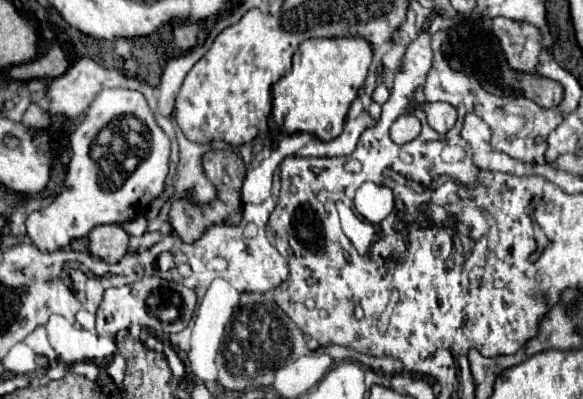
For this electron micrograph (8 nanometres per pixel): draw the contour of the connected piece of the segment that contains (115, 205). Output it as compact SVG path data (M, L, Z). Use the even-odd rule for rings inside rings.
M102 89L90 103L82 125L72 131L70 143L72 159L68 163L68 175L62 193L46 209L30 213L26 219L28 237L40 251L58 251L70 241L86 237L98 225L122 225L128 219L144 215L148 205L164 191L170 139L156 125L142 93L128 89ZM112 123L126 123L126 139L130 139L132 149L132 167L126 169L126 175L124 171L120 171L122 175L118 175L118 169L114 169L114 173L108 173L98 165L98 161L90 157L90 147L96 135Z

